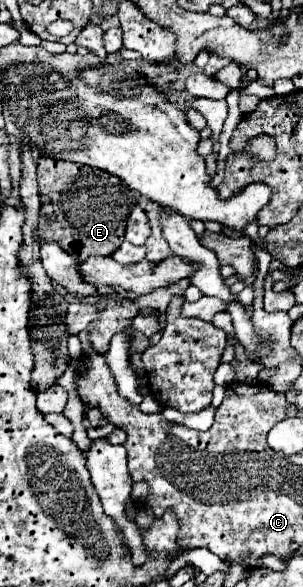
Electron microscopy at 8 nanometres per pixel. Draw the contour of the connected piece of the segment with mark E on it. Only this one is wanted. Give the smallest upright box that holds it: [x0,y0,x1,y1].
[37,158,141,260]

